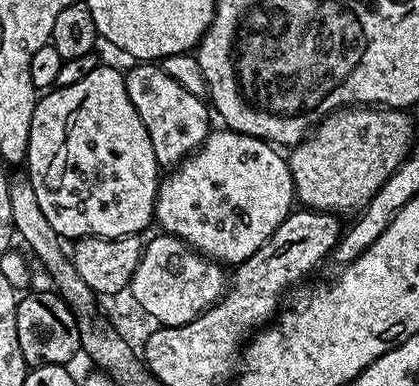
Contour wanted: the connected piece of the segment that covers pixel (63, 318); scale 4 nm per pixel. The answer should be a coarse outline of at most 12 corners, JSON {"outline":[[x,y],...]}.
{"outline":[[55,290],[21,294],[18,349],[29,368],[81,354],[75,313]]}

